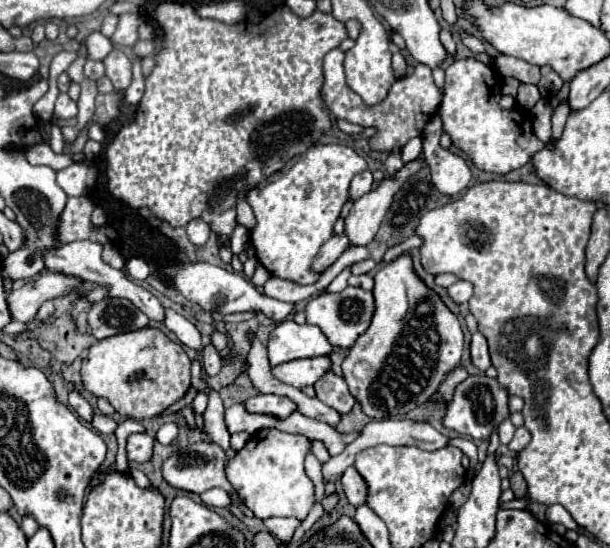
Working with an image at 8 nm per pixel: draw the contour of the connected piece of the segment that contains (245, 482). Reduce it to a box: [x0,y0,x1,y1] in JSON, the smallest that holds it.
[227,429,315,521]

